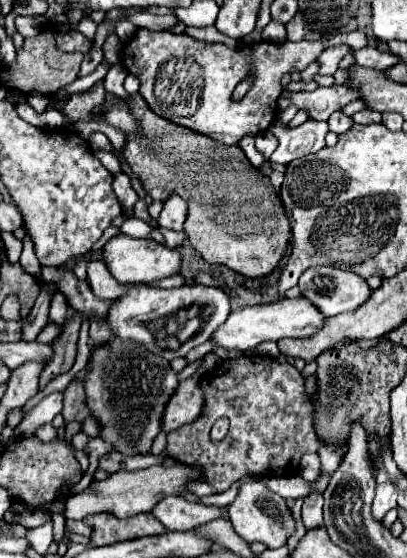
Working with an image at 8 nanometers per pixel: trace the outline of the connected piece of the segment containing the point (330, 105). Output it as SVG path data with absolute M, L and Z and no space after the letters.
M332 85L332 87L318 87L316 91L304 91L304 93L281 93L282 97L288 97L292 105L308 113L308 119L314 121L328 121L328 117L350 103L352 99L358 99L358 93L346 85Z

